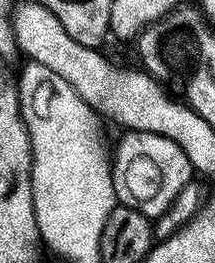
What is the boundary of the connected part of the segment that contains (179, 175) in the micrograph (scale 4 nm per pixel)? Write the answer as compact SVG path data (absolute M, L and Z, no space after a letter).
M127 130L124 138L115 146L115 158L110 163L111 183L113 188L122 188L123 194L131 190L131 194L167 194L174 198L187 182L192 181L193 171L189 164L189 156L173 140L161 136L157 132L141 132Z

